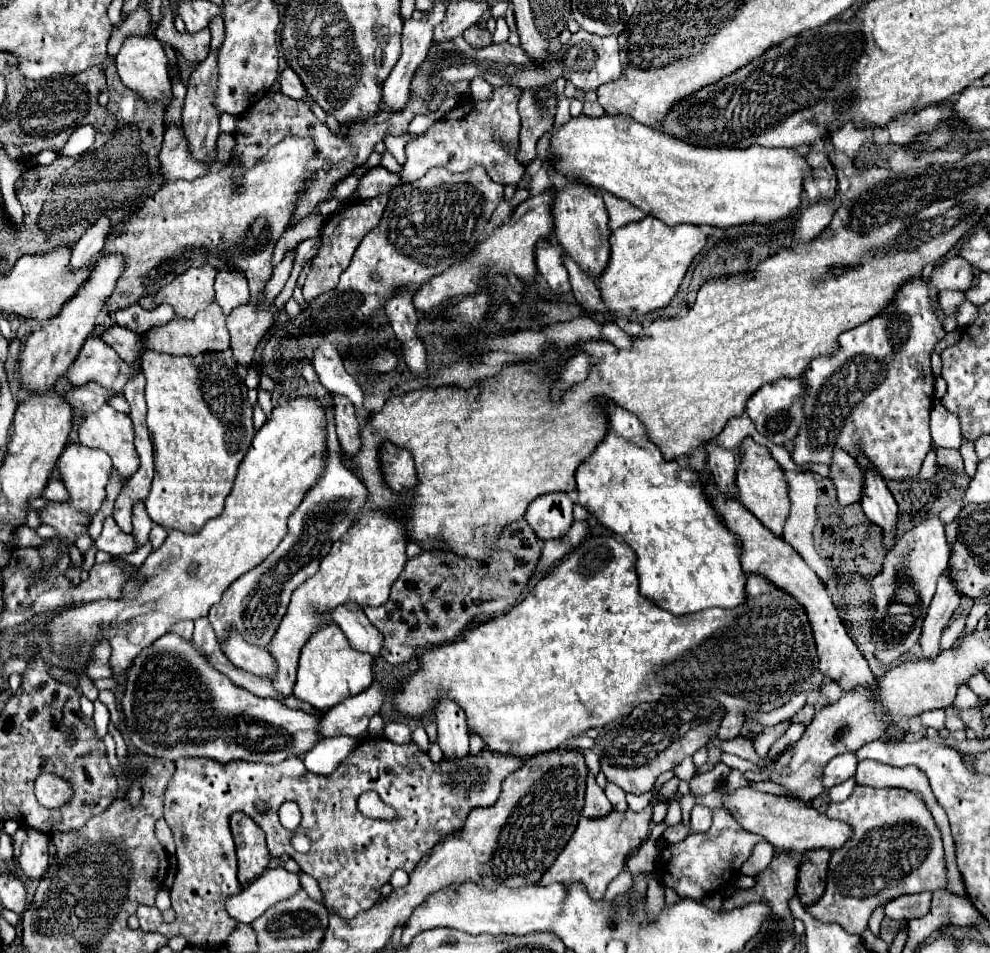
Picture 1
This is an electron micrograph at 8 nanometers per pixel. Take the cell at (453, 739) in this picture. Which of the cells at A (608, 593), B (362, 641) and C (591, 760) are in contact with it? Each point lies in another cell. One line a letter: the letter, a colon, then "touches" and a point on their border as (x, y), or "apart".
A: touches (459, 707)
B: apart
C: apart

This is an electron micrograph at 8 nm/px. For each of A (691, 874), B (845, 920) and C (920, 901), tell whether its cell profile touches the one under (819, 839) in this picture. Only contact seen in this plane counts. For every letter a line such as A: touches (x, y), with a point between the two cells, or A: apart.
A: touches (734, 815)
B: touches (842, 822)
C: apart

